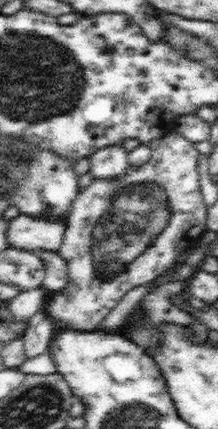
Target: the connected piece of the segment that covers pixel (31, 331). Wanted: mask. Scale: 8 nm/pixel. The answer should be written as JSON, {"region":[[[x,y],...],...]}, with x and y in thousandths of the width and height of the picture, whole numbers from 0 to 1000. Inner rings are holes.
{"region":[[[211,704],[133,746],[133,762],[115,765],[101,793],[124,834],[225,823],[220,800],[243,779],[243,741],[206,725]]]}

